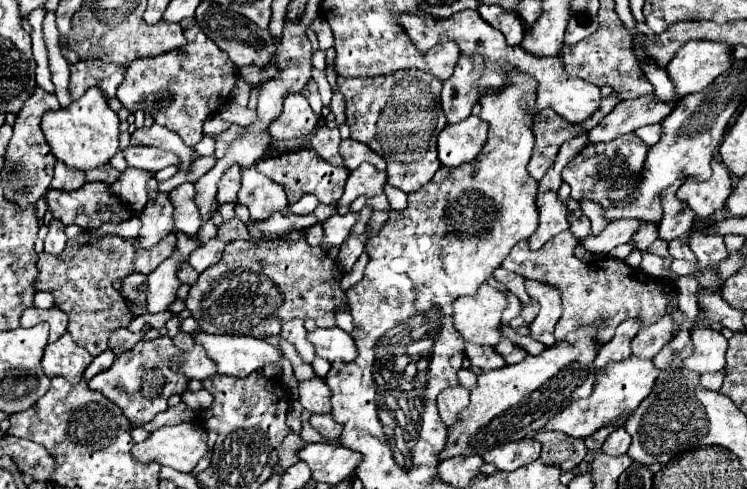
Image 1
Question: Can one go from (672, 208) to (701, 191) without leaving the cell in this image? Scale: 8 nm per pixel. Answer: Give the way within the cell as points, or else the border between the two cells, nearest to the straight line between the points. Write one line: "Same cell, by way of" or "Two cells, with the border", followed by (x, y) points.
Two cells, with the border (684, 181), (684, 184), (677, 190), (676, 195), (681, 202), (687, 204), (687, 206), (695, 213), (696, 217)

